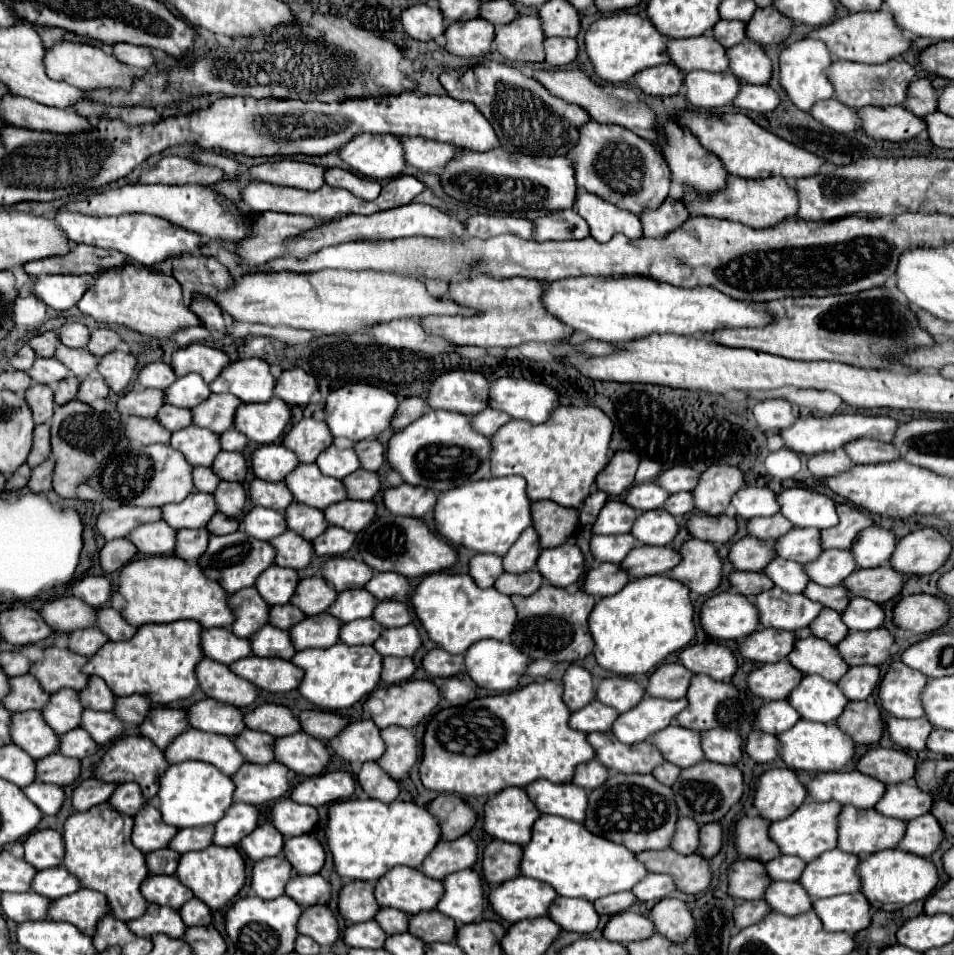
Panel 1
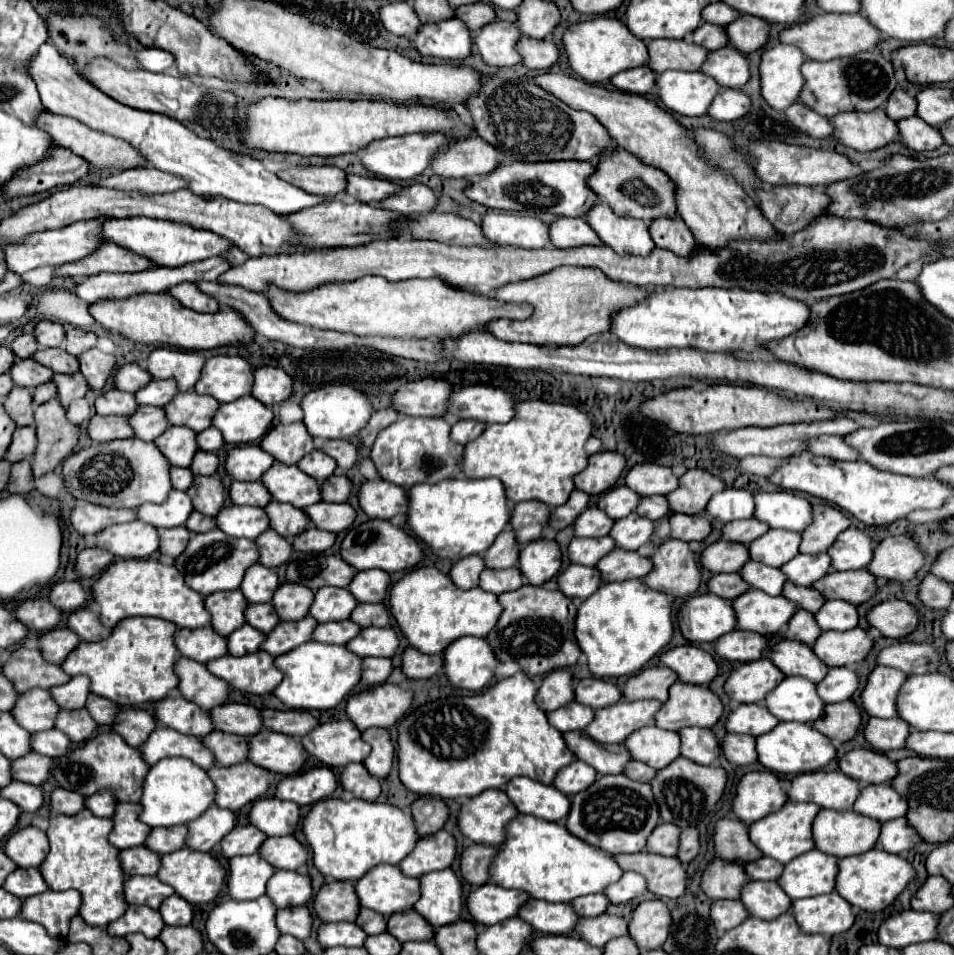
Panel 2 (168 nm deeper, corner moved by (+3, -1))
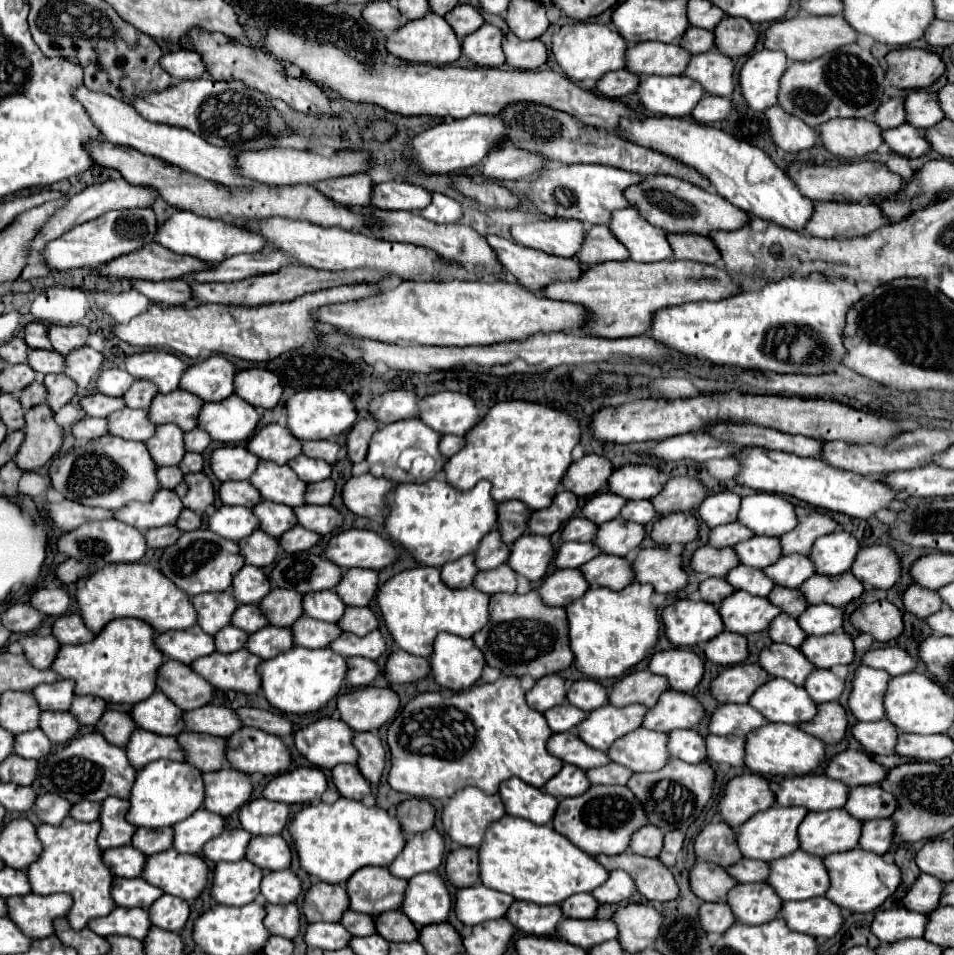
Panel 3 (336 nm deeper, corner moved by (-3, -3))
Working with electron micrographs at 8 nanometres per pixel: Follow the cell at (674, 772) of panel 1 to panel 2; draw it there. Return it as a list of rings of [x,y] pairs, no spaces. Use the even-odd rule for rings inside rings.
[[[633,762],[625,768],[625,776],[631,776],[633,780],[639,780],[639,782],[651,782],[655,778],[655,768],[643,764],[643,762]]]

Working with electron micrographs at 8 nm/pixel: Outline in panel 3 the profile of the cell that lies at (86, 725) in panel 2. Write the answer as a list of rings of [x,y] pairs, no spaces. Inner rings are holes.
[[[41,712],[41,730],[53,744],[65,744],[79,732],[79,722],[69,712]]]

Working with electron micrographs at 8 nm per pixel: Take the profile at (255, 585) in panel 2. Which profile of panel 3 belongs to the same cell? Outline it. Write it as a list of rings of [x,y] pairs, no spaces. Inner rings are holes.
[[[243,566],[241,572],[235,574],[231,590],[239,604],[259,604],[261,598],[269,594],[271,584],[261,568]]]

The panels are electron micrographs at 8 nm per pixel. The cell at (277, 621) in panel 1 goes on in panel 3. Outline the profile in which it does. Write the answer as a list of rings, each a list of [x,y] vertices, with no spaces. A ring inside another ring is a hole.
[[[247,604],[247,606],[239,606],[233,612],[231,624],[239,626],[241,630],[245,630],[249,634],[253,634],[253,630],[259,630],[261,626],[267,626],[267,620],[265,620],[265,616],[259,612],[259,608],[255,604]]]

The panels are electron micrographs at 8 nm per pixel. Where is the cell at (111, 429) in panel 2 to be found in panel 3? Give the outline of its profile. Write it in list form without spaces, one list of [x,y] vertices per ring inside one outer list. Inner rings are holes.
[[[81,418],[79,422],[75,422],[71,426],[71,434],[77,438],[77,440],[93,440],[93,438],[99,438],[99,436],[105,436],[107,434],[107,420],[105,418]]]

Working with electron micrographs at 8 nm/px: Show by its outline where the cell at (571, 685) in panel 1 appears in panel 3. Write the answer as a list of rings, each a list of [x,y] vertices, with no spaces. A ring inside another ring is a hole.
[[[551,674],[537,680],[537,684],[525,694],[525,700],[537,712],[545,712],[553,706],[559,706],[565,700],[563,678],[557,674]]]

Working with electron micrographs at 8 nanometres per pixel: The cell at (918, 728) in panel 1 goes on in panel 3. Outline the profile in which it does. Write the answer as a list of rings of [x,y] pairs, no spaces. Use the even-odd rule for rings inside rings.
[[[889,720],[857,722],[851,728],[851,734],[869,754],[895,754],[897,730],[891,726]]]

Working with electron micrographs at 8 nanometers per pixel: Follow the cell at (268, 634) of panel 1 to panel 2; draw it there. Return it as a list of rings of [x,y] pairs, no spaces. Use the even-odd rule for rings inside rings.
[[[245,624],[227,638],[227,646],[229,646],[229,652],[233,656],[245,656],[245,654],[257,652],[263,640],[265,640],[263,632],[259,632],[257,628],[251,628],[249,624]]]

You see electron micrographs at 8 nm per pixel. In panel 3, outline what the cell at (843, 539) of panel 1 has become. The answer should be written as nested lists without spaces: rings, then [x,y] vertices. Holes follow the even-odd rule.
[[[797,506],[795,514],[797,514],[797,528],[793,528],[789,534],[783,534],[779,538],[783,554],[791,554],[791,552],[809,554],[813,542],[819,536],[831,534],[837,528],[833,518],[817,512],[811,506]]]

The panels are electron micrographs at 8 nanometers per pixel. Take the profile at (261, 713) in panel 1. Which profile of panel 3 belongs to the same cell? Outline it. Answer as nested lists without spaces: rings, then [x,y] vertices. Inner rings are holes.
[[[201,706],[197,710],[185,712],[185,728],[191,732],[203,732],[209,736],[227,738],[241,728],[237,714],[225,706]]]

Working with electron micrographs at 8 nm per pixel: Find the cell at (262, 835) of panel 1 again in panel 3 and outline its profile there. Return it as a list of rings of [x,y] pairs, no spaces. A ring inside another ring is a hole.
[[[243,828],[225,830],[217,838],[209,840],[203,846],[201,854],[205,858],[209,858],[211,862],[237,862],[237,860],[245,858],[245,850],[247,850],[247,844],[251,838],[253,836]]]

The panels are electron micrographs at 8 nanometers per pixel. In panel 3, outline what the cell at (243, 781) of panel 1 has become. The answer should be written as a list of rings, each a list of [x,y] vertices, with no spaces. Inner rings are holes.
[[[223,768],[217,772],[203,774],[205,782],[205,802],[203,808],[211,810],[219,816],[229,816],[231,812],[239,810],[243,804],[249,802],[251,796],[251,782],[247,774]]]

